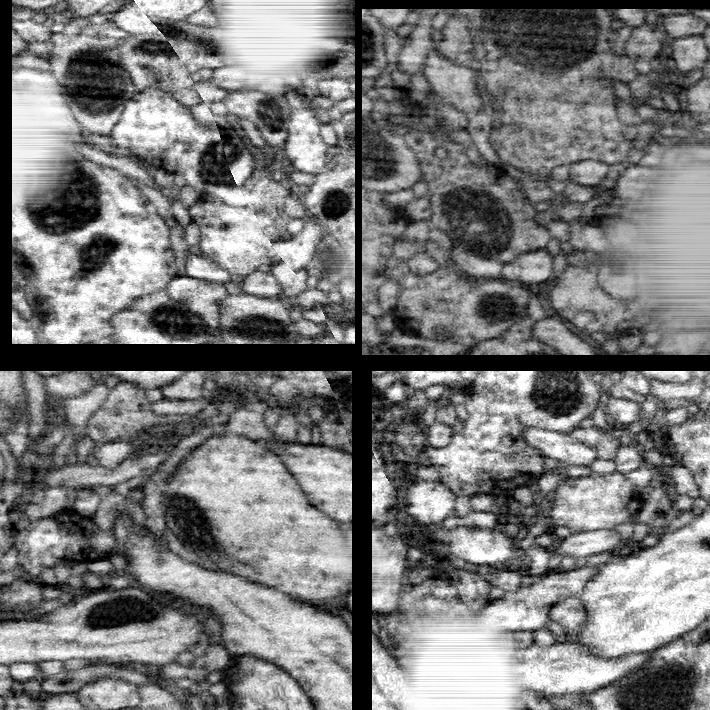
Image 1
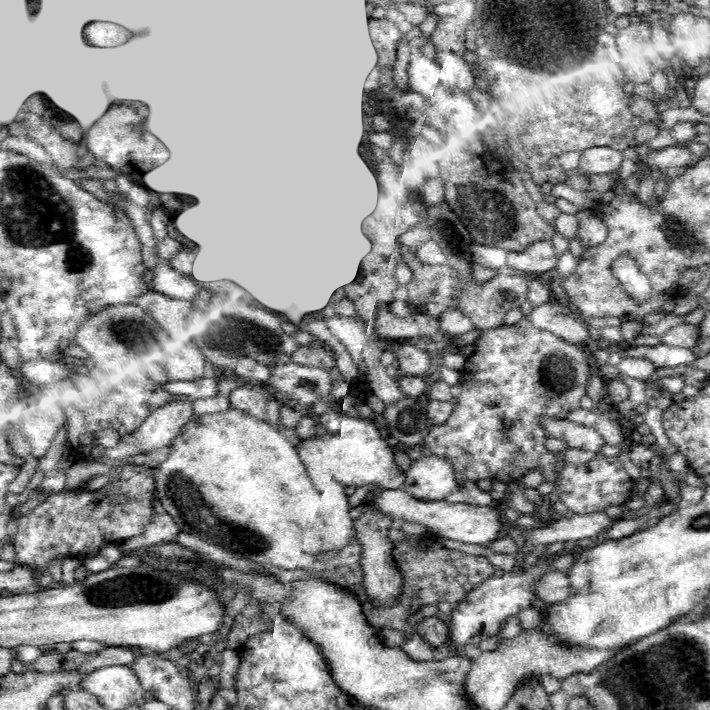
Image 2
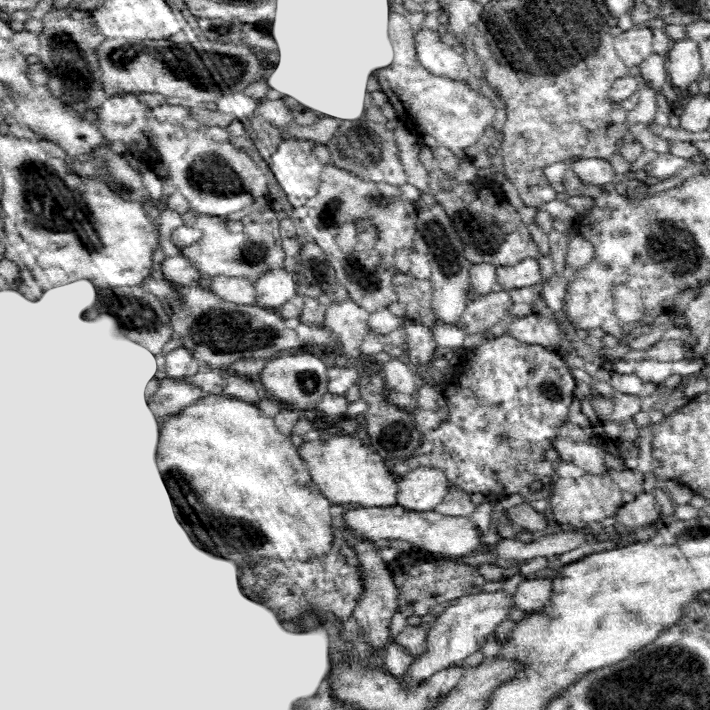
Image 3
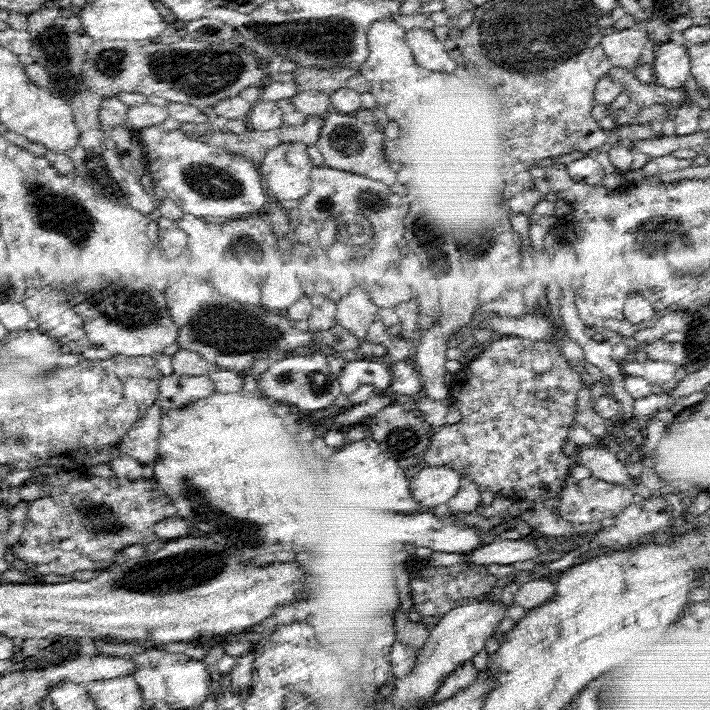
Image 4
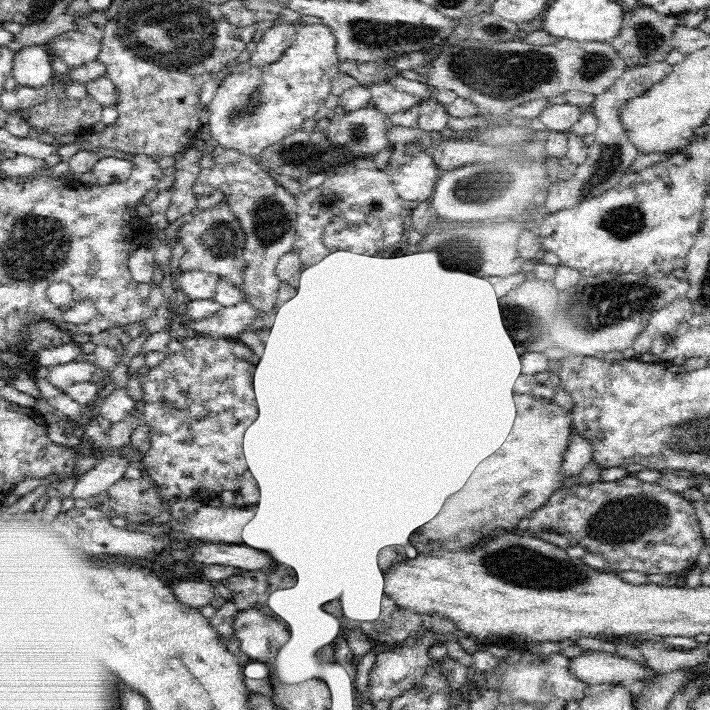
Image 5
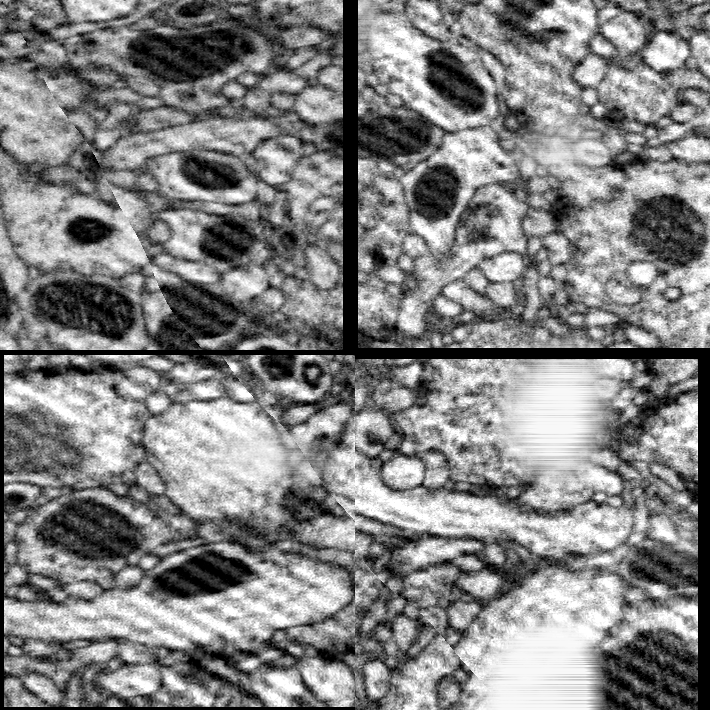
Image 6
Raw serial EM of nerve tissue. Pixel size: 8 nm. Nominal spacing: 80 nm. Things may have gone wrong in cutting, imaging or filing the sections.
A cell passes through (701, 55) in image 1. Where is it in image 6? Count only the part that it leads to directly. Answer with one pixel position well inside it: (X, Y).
(666, 52)

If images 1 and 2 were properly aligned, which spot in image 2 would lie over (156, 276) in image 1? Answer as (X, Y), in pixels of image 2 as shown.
(129, 291)

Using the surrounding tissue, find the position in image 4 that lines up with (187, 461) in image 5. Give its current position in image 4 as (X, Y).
(531, 461)

